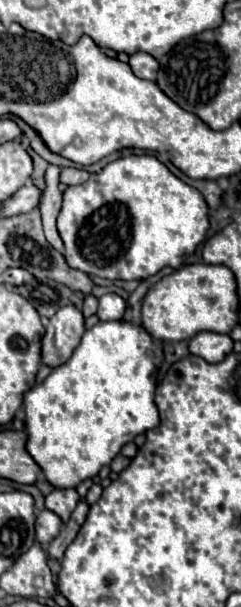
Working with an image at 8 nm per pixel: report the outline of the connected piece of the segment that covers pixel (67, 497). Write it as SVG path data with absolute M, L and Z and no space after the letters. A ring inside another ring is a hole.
M52 489L52 493L46 497L46 509L58 513L62 517L62 521L66 523L78 503L80 495L76 493L76 489Z

